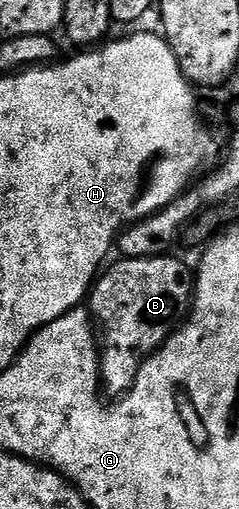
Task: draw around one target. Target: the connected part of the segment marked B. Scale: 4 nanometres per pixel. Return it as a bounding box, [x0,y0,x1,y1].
[89,254,193,394]

